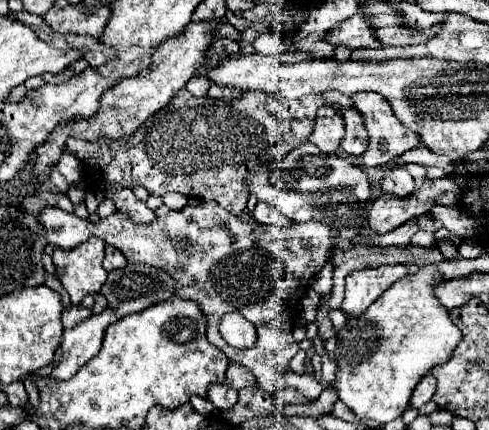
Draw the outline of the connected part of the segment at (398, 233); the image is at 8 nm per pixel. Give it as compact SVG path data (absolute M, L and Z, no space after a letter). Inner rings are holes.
M409 220L405 224L397 227L387 234L381 236L365 236L363 244L367 246L379 246L379 248L387 248L390 246L404 247L409 245L411 238L419 231L415 220Z

